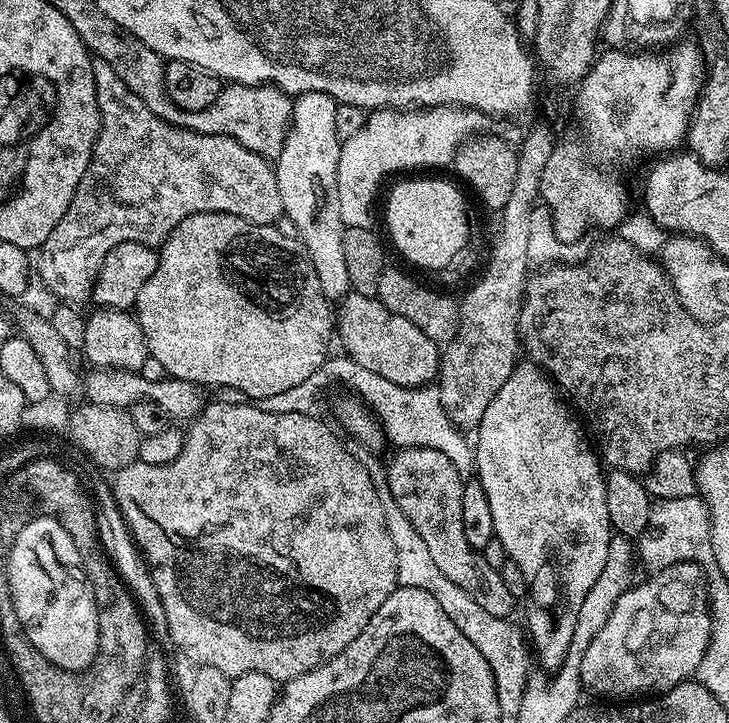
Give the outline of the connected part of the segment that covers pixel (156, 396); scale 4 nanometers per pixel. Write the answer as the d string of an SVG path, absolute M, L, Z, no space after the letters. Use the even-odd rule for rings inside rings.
M98 368L89 371L89 373L89 376L85 375L82 380L82 392L83 395L88 395L85 397L89 404L130 410L134 405L141 404L143 400L145 400L146 402L154 402L158 406L162 406L162 410L166 410L166 414L176 422L191 422L195 420L206 405L206 398L204 398L205 389L194 382L174 380L171 378L162 381L148 382L145 378L140 376L139 372L126 372L122 370L114 370L113 368Z

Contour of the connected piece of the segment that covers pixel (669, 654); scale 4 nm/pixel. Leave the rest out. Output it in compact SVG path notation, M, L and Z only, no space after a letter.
M687 560L681 564L669 564L667 568L659 569L649 580L633 583L631 588L614 602L614 610L610 610L610 618L606 618L606 626L594 634L594 642L586 646L586 654L582 654L582 678L580 683L585 693L593 692L593 697L607 698L612 702L628 702L633 698L651 698L659 693L668 692L674 686L678 686L684 680L691 680L699 673L700 663L706 654L708 644L712 641L712 614L708 610L708 589L704 574L699 564L692 564Z

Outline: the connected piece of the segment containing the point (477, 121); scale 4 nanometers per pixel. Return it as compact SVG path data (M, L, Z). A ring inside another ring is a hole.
M444 104L441 108L422 108L419 110L401 110L398 108L382 108L379 110L372 110L367 113L368 116L364 120L364 125L361 126L357 132L347 133L346 139L340 146L340 157L338 158L338 206L342 210L342 222L345 228L372 228L374 222L372 222L372 199L376 196L376 191L380 188L380 183L387 178L391 172L400 172L403 168L440 168L443 164L451 165L456 159L456 152L460 149L467 140L473 139L481 134L487 134L504 140L508 144L513 146L519 146L523 142L526 132L522 127L519 128L519 123L513 122L508 118L493 118L488 116L485 112L480 112L476 108L460 108L457 104Z

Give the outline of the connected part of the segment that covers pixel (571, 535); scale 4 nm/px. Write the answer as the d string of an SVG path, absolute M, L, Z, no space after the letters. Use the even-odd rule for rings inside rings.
M531 362L517 363L510 378L506 378L505 384L502 385L502 390L498 390L498 394L494 394L494 402L490 402L490 406L486 406L486 414L482 414L480 427L474 432L474 476L486 492L486 499L490 504L490 513L493 519L495 539L502 542L509 560L518 562L519 568L522 569L522 578L526 578L528 583L526 636L534 649L535 659L537 661L540 659L541 666L548 671L548 674L555 674L560 669L570 650L570 641L574 638L574 626L578 626L578 614L582 611L582 602L586 602L586 594L590 594L590 586L594 586L594 582L598 582L598 574L602 574L602 566L606 566L606 553L610 550L610 542L614 535L610 514L606 510L606 486L604 485L606 472L602 467L601 457L594 451L593 445L590 443L581 421L574 415L573 409L567 403L564 405L560 401L559 395L561 396L561 393L558 391L557 385L553 383L544 369Z

